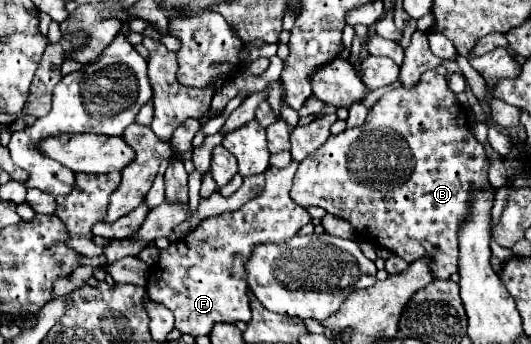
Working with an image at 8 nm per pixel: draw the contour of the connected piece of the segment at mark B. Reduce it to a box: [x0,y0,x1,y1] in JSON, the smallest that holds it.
[291,66,493,280]

